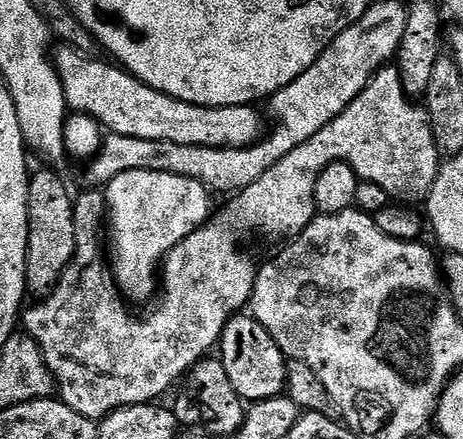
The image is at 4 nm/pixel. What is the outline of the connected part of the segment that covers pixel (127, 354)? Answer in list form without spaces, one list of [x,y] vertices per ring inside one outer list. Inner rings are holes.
[[[387,66],[379,70],[363,92],[336,118],[332,118],[332,122],[328,122],[328,126],[324,126],[320,134],[312,134],[308,142],[284,154],[284,158],[280,158],[280,162],[276,162],[272,170],[256,178],[252,186],[233,193],[227,199],[230,201],[227,202],[226,209],[219,216],[217,213],[207,220],[170,251],[160,269],[160,299],[153,305],[154,312],[148,313],[146,320],[137,320],[130,313],[131,305],[114,279],[114,269],[108,263],[103,241],[102,244],[98,241],[98,235],[101,232],[103,235],[104,221],[108,216],[105,195],[98,190],[77,193],[74,202],[74,260],[50,295],[34,302],[38,304],[31,308],[29,305],[24,312],[25,335],[32,337],[42,347],[46,364],[53,372],[60,389],[62,403],[76,410],[76,414],[100,422],[108,413],[115,412],[118,408],[157,401],[162,398],[158,396],[164,395],[178,379],[181,381],[199,360],[207,359],[213,353],[210,351],[213,348],[215,351],[216,345],[221,341],[226,323],[249,305],[250,295],[254,293],[259,265],[254,264],[253,258],[242,249],[242,239],[246,232],[255,232],[258,236],[299,236],[318,212],[316,178],[320,178],[320,174],[324,174],[328,166],[349,161],[350,148],[358,148],[356,171],[359,177],[363,181],[379,184],[395,201],[422,202],[429,196],[440,167],[434,126],[426,108],[421,103],[412,102],[411,97],[407,96],[397,67]]]

